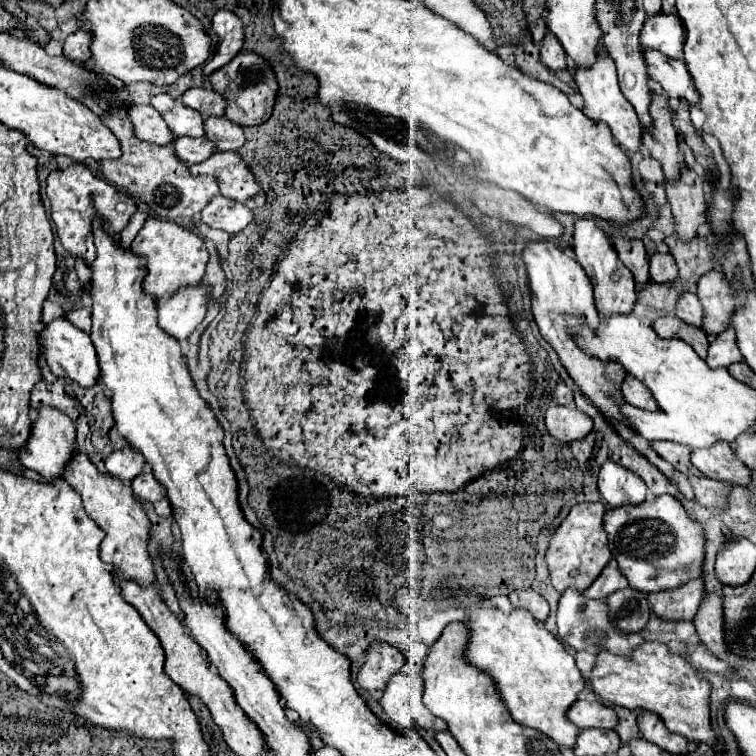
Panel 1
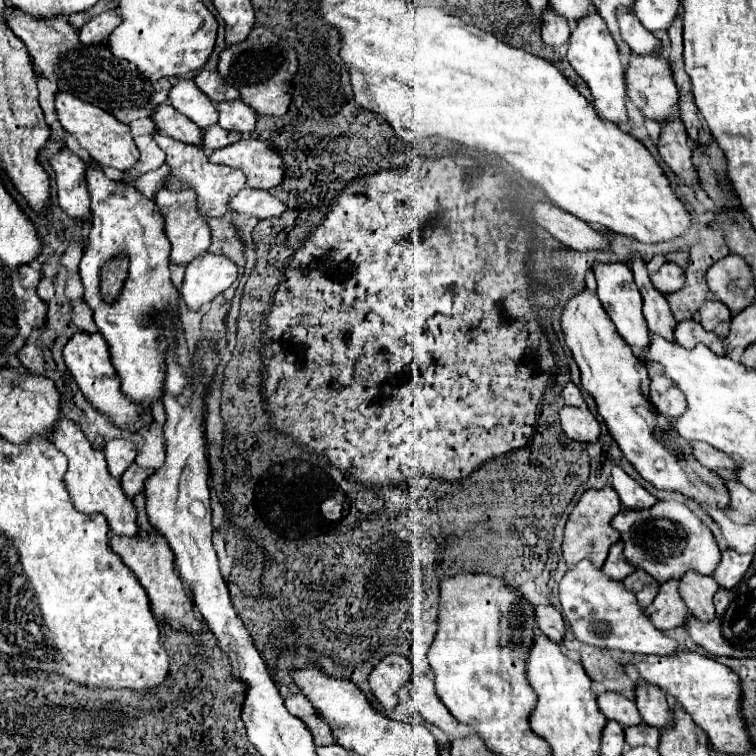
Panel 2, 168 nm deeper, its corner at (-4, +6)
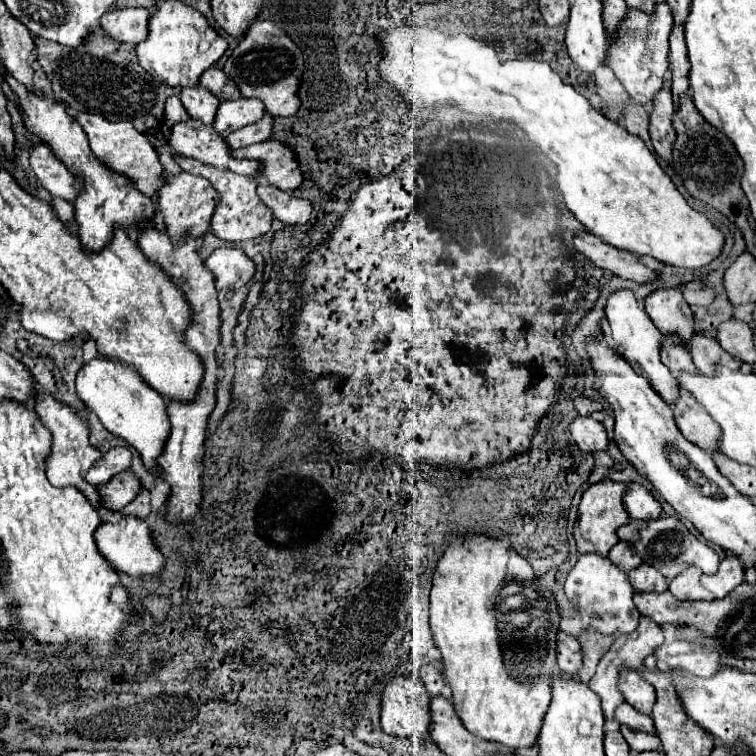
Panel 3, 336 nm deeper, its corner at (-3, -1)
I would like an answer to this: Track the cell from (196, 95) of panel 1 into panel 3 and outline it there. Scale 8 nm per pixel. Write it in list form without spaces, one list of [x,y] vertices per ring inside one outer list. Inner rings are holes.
[[[211,67],[201,75],[201,85],[207,87],[213,95],[217,95],[219,99],[239,99],[241,93],[239,89],[231,83],[231,79],[223,73],[223,69],[219,67]]]

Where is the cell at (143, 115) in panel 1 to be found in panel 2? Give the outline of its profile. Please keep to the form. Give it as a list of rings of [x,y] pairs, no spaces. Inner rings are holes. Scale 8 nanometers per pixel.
[[[158,104],[150,118],[162,134],[166,134],[174,140],[180,140],[180,142],[200,146],[200,132],[202,130],[196,128],[196,124],[192,124],[192,120],[188,120],[184,114],[176,112],[170,104]]]

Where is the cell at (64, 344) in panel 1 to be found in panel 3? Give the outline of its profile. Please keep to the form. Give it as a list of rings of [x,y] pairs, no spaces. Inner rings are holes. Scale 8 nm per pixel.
[[[95,357],[87,365],[83,365],[83,371],[79,371],[77,375],[77,395],[99,417],[109,433],[125,439],[139,451],[147,471],[159,473],[157,459],[163,453],[165,441],[171,431],[163,397],[151,391],[151,387],[147,387],[147,383],[143,383],[143,379],[133,369],[121,363],[117,365],[115,361],[103,357]]]

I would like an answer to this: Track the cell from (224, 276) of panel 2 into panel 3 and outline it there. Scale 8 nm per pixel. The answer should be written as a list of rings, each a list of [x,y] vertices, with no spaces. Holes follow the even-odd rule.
[[[237,247],[215,249],[205,261],[207,269],[215,275],[217,289],[243,287],[255,275],[255,263]]]

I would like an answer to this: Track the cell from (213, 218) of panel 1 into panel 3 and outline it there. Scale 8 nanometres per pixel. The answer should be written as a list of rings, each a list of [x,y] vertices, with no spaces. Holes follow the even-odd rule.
[[[259,181],[259,197],[269,209],[273,209],[273,215],[287,225],[305,225],[311,219],[313,201],[301,199],[287,191],[279,191],[267,181]]]

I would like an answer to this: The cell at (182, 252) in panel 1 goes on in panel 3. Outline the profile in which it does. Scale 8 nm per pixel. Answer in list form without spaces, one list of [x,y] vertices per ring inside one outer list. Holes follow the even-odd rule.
[[[185,171],[179,175],[169,175],[165,187],[159,191],[159,207],[161,207],[163,223],[173,243],[183,243],[185,235],[191,237],[205,235],[209,231],[209,221],[213,217],[217,203],[219,203],[219,193],[213,189],[211,183],[207,183],[205,177],[189,175]]]

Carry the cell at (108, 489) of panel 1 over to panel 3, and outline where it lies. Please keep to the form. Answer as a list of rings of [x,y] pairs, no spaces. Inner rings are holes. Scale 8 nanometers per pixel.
[[[43,391],[35,393],[35,411],[41,417],[41,421],[47,425],[51,435],[53,435],[51,453],[45,459],[45,469],[47,469],[49,483],[55,485],[55,487],[67,487],[67,485],[81,487],[81,491],[87,493],[87,497],[91,499],[91,505],[99,507],[99,503],[97,503],[97,499],[99,499],[97,487],[85,483],[85,479],[83,479],[87,469],[93,465],[93,461],[101,457],[99,449],[89,443],[89,423],[85,419],[81,419],[69,405],[57,401],[55,397],[51,397],[51,395],[43,393]]]

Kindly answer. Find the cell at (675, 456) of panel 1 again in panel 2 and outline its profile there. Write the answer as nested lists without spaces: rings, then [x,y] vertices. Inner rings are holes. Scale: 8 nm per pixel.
[[[692,442],[692,454],[702,466],[712,470],[720,478],[734,480],[732,468],[736,466],[736,462],[730,456],[724,456],[724,452],[716,450],[716,448],[712,448],[710,444],[704,444],[704,442]]]

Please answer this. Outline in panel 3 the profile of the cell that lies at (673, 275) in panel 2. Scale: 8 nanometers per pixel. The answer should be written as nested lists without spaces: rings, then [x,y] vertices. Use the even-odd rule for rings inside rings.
[[[657,289],[645,299],[645,311],[663,335],[679,335],[685,345],[695,335],[693,313],[681,289]]]

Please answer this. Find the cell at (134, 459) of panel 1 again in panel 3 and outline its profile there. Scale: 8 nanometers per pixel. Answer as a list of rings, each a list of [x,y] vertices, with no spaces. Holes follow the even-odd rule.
[[[115,447],[91,465],[85,481],[91,485],[103,485],[113,475],[129,469],[129,465],[131,465],[131,451],[127,447]]]

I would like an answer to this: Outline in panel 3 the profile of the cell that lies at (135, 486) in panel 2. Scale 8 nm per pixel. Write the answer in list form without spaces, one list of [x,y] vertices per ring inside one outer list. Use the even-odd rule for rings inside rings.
[[[123,471],[111,479],[111,483],[103,483],[97,487],[99,493],[99,507],[109,511],[121,511],[131,499],[135,499],[135,493],[139,493],[141,485],[135,479],[131,471]]]

